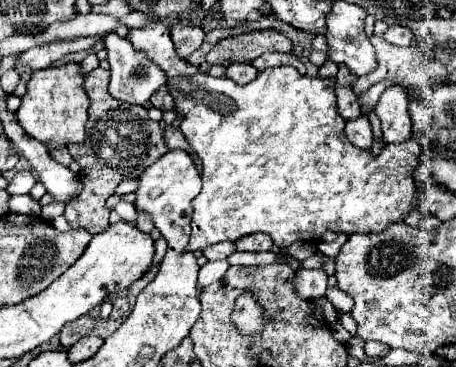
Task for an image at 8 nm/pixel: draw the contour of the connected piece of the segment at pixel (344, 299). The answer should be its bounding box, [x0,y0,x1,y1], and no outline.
[326,275,352,313]

